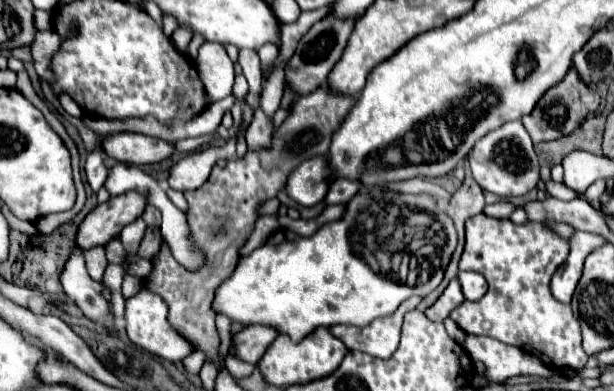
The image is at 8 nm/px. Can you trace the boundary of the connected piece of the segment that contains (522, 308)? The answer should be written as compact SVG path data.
M476 214L466 222L466 244L460 256L460 270L480 272L488 282L488 292L478 302L462 302L450 312L450 318L470 334L482 334L496 338L504 344L518 346L528 354L538 356L550 368L582 368L586 366L588 354L582 348L582 332L580 322L574 318L570 306L556 302L550 294L550 278L556 268L568 256L568 242L558 234L548 230L542 222L526 222L514 224L512 220L498 220L486 214Z

